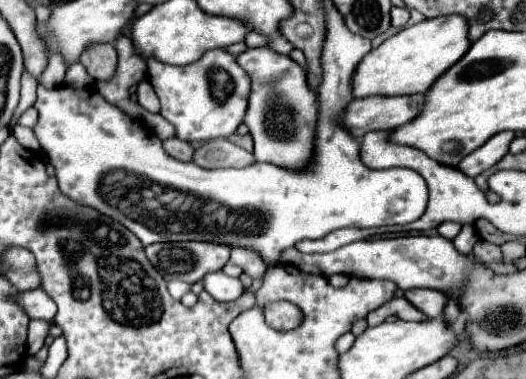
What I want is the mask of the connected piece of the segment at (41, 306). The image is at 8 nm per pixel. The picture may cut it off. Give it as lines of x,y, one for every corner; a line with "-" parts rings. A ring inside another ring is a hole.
40,289
20,293
20,303
26,309
30,319
54,317
56,315
56,303
48,295
44,295
44,291
40,291

